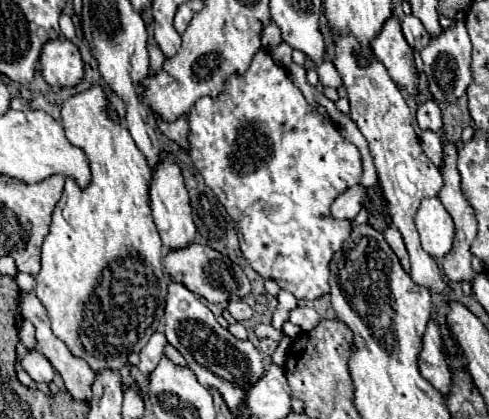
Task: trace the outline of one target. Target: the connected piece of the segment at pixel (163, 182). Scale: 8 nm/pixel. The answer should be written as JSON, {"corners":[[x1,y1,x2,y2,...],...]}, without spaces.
{"corners":[[168,155,162,157,160,165,154,169,154,177,150,183,150,205,154,213,154,223,160,231,160,237,164,241,166,249,182,249,184,245,190,245,196,235,196,227,192,221,192,209,190,209,190,197,184,187,184,179,180,173,180,167,176,161]]}

